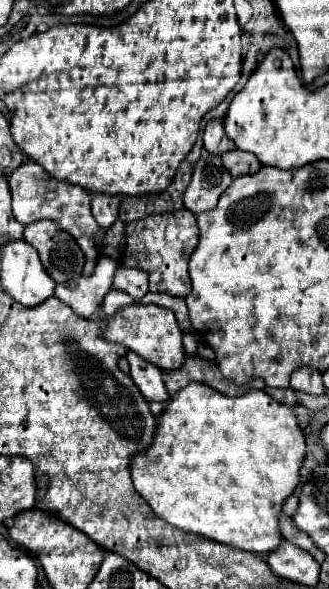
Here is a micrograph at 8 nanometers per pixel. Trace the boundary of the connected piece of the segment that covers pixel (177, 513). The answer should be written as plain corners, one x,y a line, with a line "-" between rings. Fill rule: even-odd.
190,383
178,395
174,395
170,401
166,401
166,411
158,417
158,435
154,437
152,447
146,449
146,453
140,453
132,459
132,479
134,479
136,491
148,501
152,511
160,519
164,519
166,523
170,523
170,525
174,525
182,531
190,531
190,533
202,535
206,539
214,539
218,543
224,543
224,545
230,545
230,547
236,547
236,549
242,549
242,551
268,555
282,541
282,533
280,533
282,505
296,491
296,487
300,485
300,469
302,469
302,463
304,463
306,455
308,455
306,437
304,437
304,431
300,429
298,419
296,419
296,415
290,407
274,401
264,391
248,391
242,397
226,397
226,395
206,387
202,383

